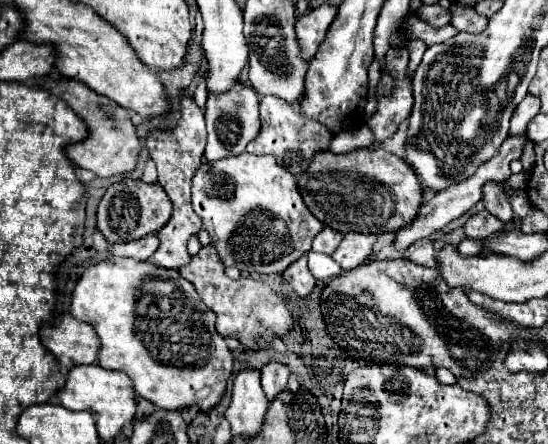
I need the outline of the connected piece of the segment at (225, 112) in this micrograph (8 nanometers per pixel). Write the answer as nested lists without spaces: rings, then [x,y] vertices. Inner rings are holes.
[[[237,82],[231,94],[209,94],[207,96],[207,104],[205,104],[205,122],[207,122],[207,134],[209,134],[207,148],[205,148],[207,160],[215,162],[221,158],[245,152],[245,146],[259,132],[257,108],[259,108],[259,96],[255,94],[255,90],[251,90],[251,86],[243,82]]]

